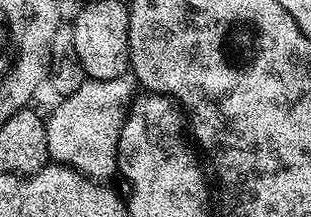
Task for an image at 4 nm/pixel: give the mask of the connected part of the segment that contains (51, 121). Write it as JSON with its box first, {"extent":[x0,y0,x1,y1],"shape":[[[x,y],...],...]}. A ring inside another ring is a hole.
{"extent":[45,74,136,182],"shape":[[[127,74],[116,79],[88,78],[79,90],[63,97],[45,119],[51,159],[76,169],[95,182],[109,181],[108,178],[117,173],[120,130],[135,94],[136,82]]]}

